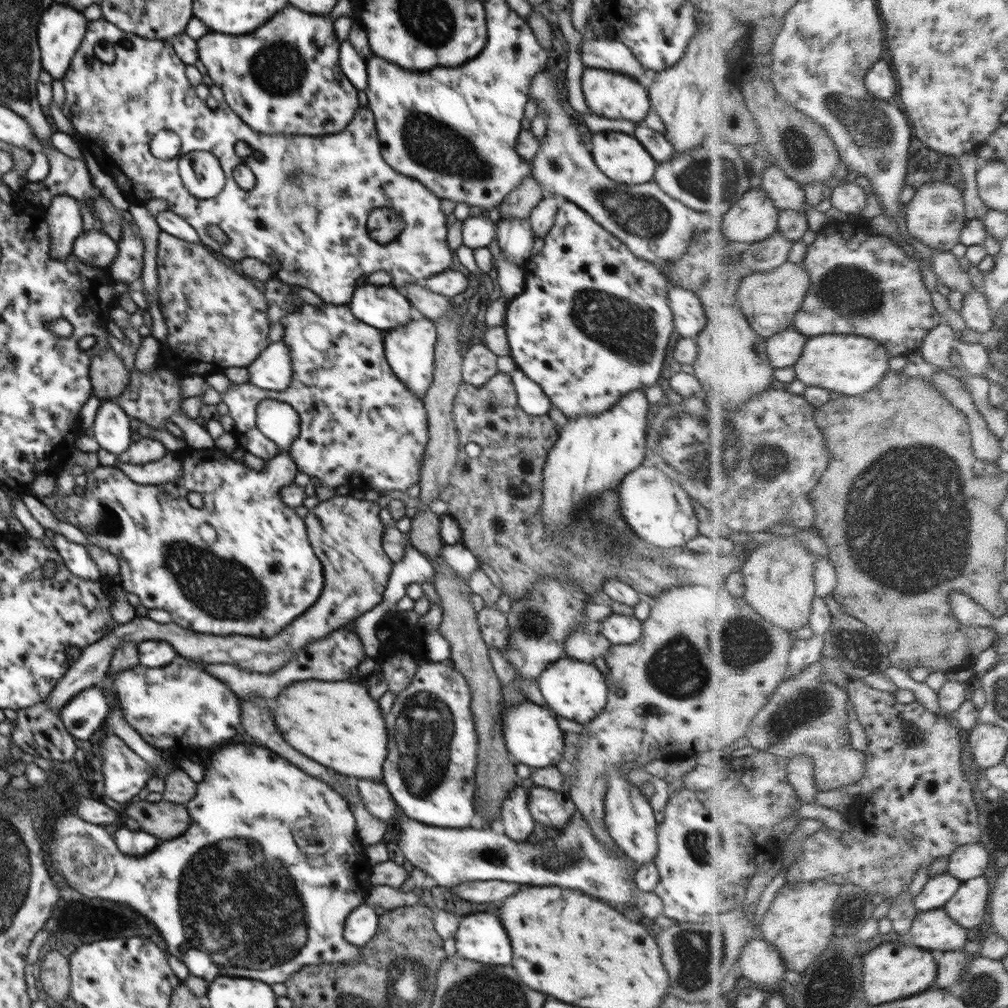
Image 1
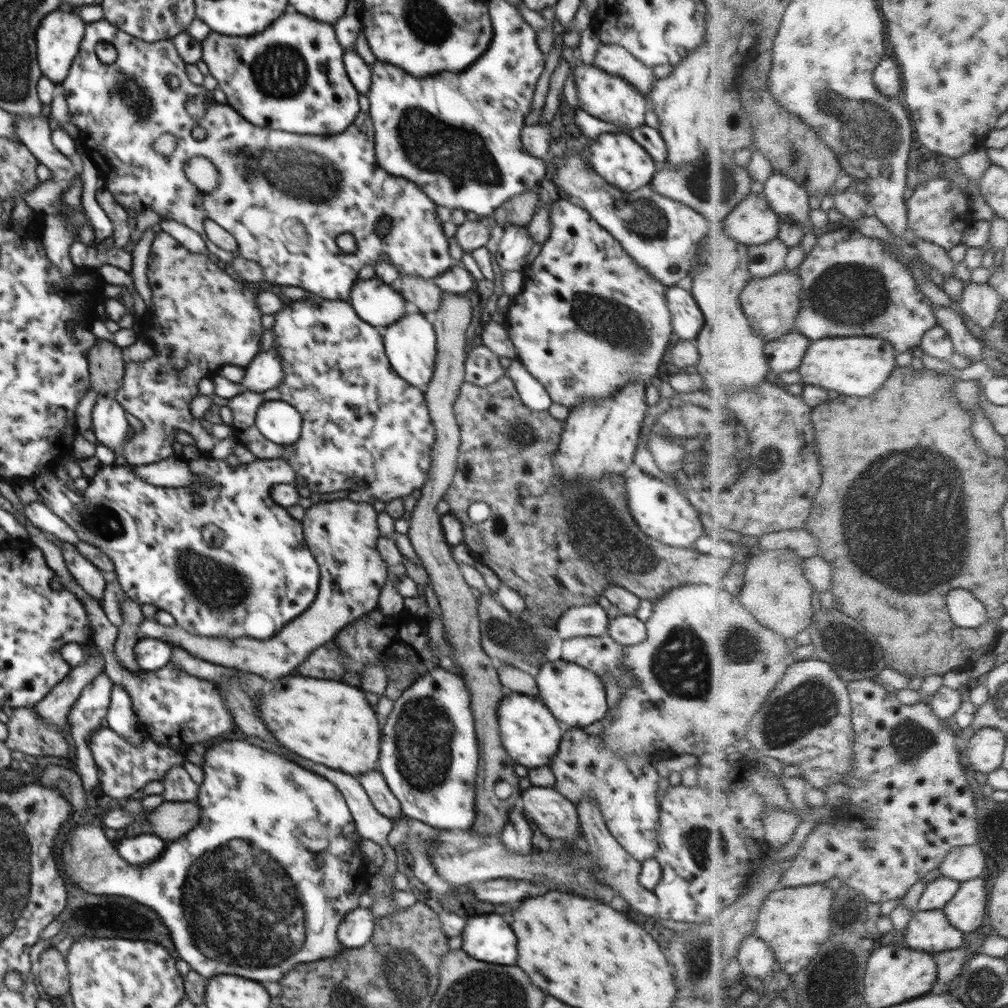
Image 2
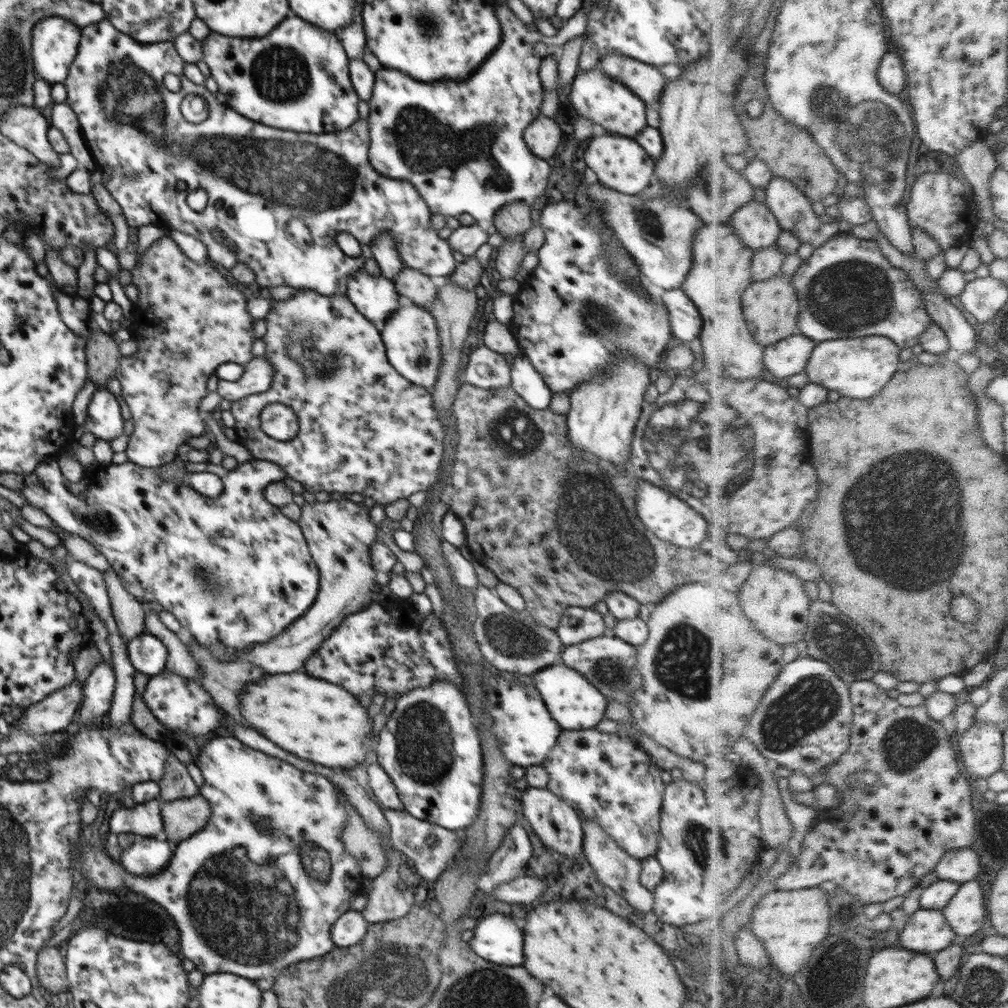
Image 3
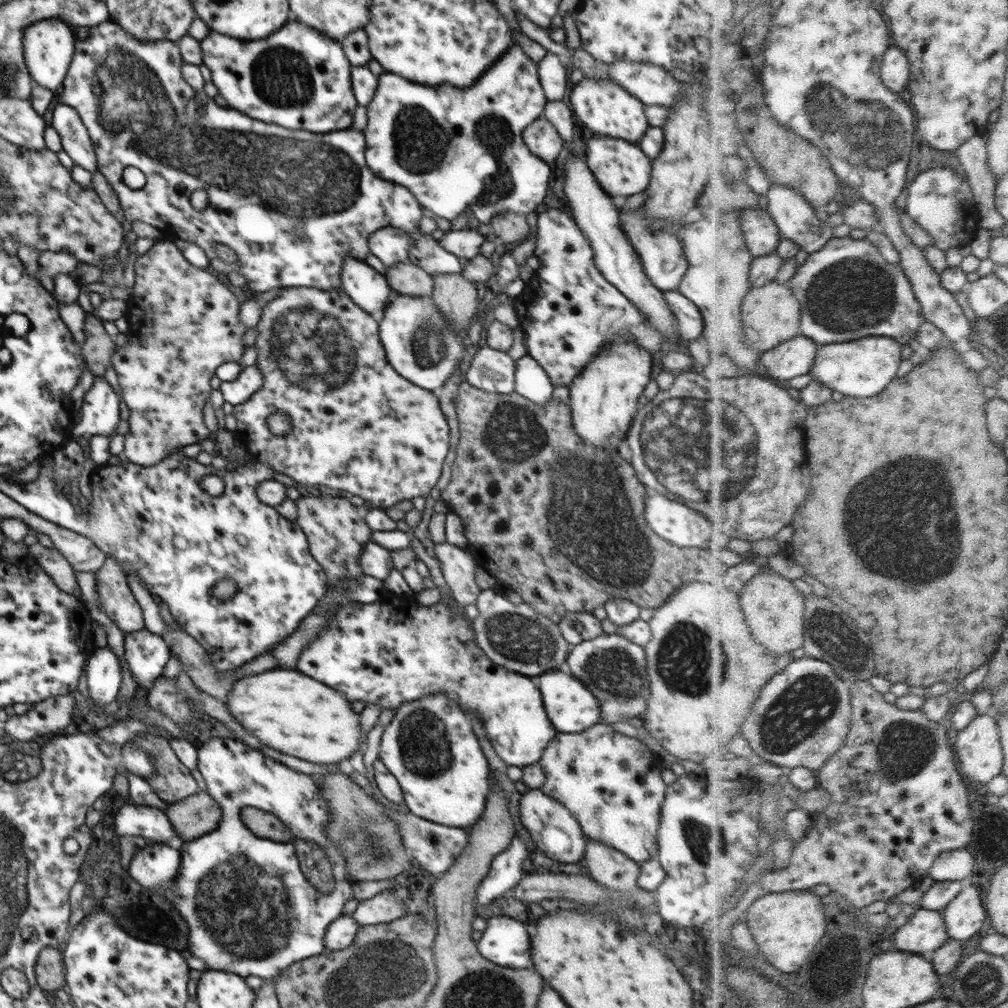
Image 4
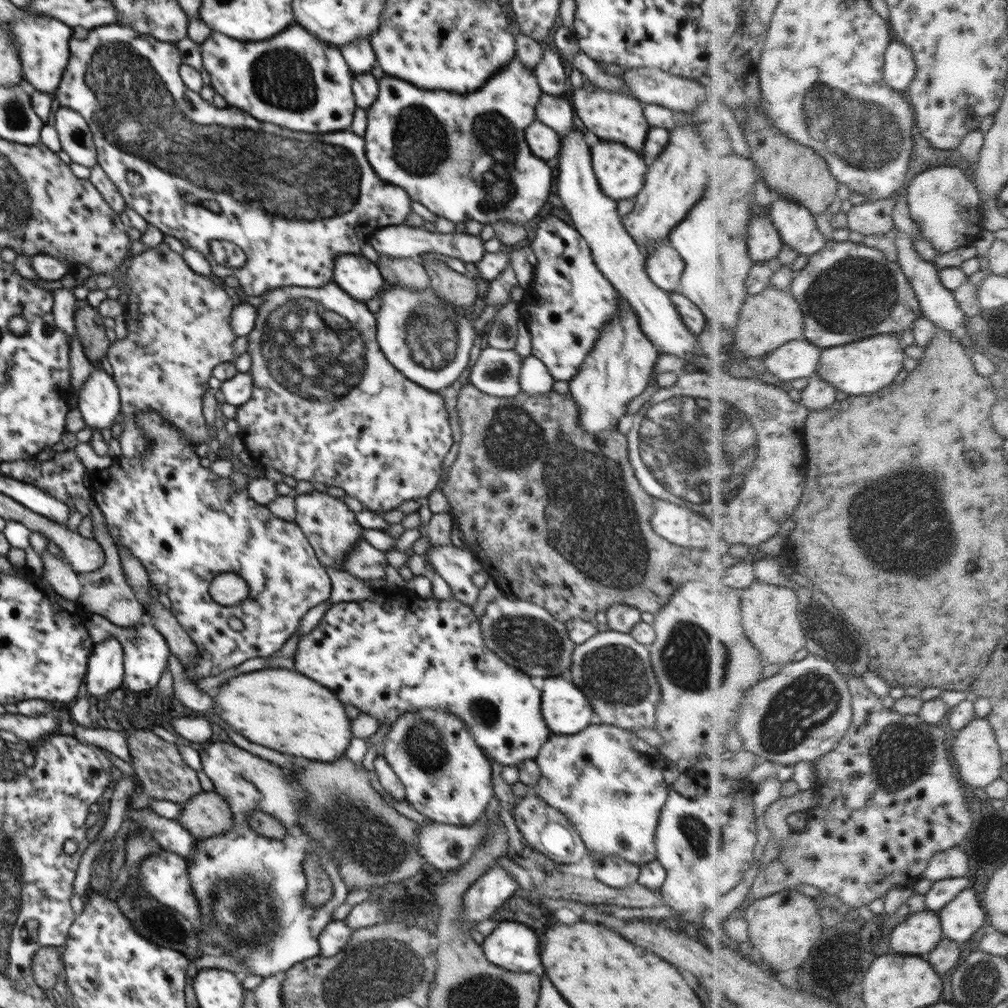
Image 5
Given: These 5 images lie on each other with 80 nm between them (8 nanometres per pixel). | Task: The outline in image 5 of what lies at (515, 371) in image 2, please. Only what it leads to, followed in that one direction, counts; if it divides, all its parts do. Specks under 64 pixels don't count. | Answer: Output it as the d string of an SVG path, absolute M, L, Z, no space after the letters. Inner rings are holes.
M530 355L523 359L520 373L522 392L533 397L551 394L555 381L546 365L539 358Z

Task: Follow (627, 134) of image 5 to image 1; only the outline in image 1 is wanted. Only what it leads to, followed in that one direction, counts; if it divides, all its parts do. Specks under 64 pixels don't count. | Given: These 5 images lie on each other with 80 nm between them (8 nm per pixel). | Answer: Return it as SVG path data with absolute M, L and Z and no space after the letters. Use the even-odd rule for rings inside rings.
M585 66L581 77L581 89L590 112L604 116L604 118L612 118L612 120L624 118L624 120L640 125L644 117L652 110L646 82L620 72Z

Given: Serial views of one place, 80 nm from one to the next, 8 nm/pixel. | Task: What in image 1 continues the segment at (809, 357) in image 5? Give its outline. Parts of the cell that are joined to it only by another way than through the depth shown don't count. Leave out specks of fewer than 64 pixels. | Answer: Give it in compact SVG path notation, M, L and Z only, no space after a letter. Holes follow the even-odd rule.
M798 328L783 330L767 339L769 355L775 368L796 366L808 346L809 336Z

